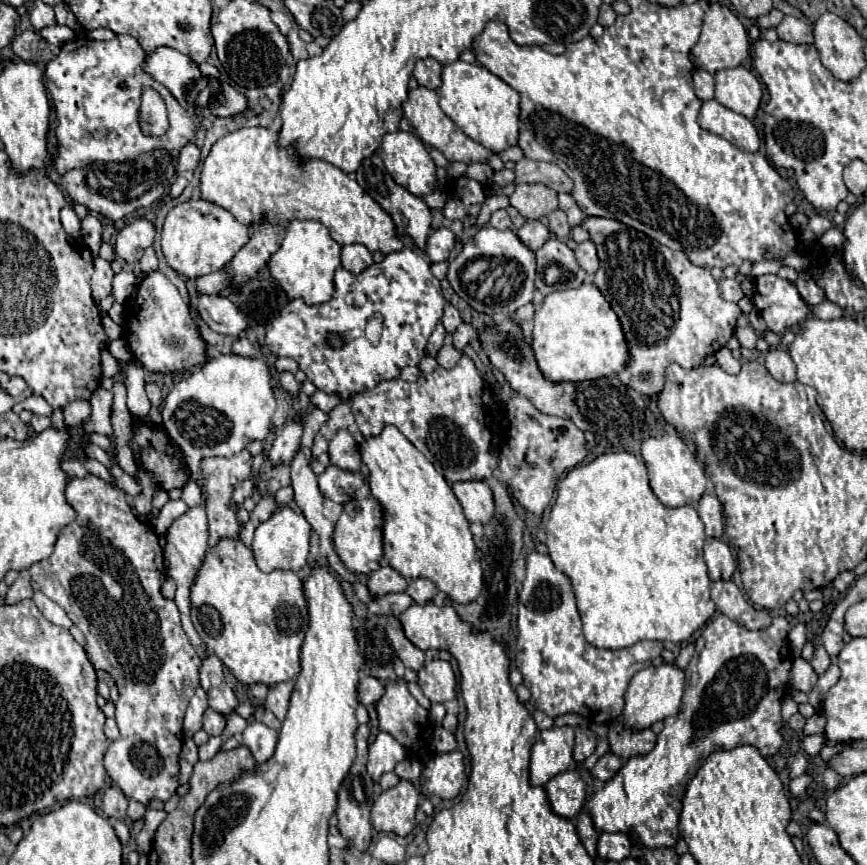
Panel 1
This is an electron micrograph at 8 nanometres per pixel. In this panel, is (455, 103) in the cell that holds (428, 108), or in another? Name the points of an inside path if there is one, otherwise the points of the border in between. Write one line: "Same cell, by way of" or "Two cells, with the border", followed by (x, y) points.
Two cells, with the border (438, 90), (440, 96), (439, 104), (442, 111), (472, 141), (476, 141), (476, 143), (480, 143), (480, 145), (489, 149), (491, 154)

